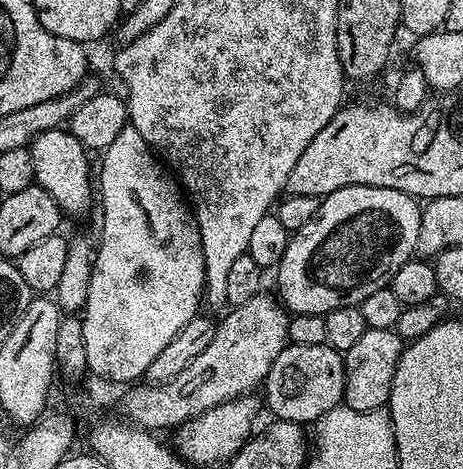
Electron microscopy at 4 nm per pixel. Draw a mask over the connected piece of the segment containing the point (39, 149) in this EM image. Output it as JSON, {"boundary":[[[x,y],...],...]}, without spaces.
{"boundary":[[[64,127],[52,128],[33,139],[31,145],[36,187],[47,190],[66,217],[81,216],[95,204],[95,180],[89,177],[90,153]]]}

